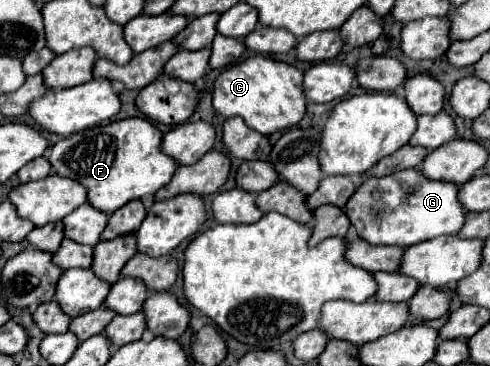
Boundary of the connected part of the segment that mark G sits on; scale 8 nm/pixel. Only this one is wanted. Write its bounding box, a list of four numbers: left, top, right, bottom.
[350,169,466,247]

